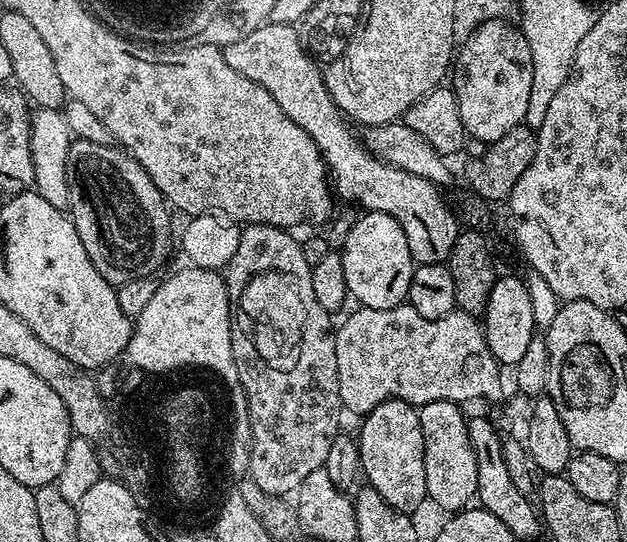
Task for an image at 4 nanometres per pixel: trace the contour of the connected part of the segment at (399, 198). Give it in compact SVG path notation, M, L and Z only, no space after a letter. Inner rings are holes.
M269 21L258 29L254 29L253 32L238 34L237 40L224 45L222 50L226 57L226 65L230 65L230 69L234 69L234 73L242 73L242 77L250 77L250 81L260 83L266 89L266 93L270 93L270 97L274 97L274 101L278 101L282 113L286 113L286 117L290 117L290 121L294 121L294 125L298 125L302 129L306 129L306 133L310 133L310 137L318 145L320 154L324 157L324 163L328 167L331 186L339 198L341 195L348 202L345 204L356 205L352 203L360 202L364 211L381 211L394 217L394 221L398 221L398 225L402 225L402 233L406 233L406 245L410 245L413 264L447 264L450 253L454 249L454 241L462 227L453 208L451 211L444 204L444 199L440 196L443 195L441 188L429 179L423 179L389 163L383 163L375 155L369 153L361 136L357 132L355 135L351 131L353 128L346 122L346 116L334 105L324 84L321 64L313 59L308 54L308 50L301 45L299 30L293 24Z

